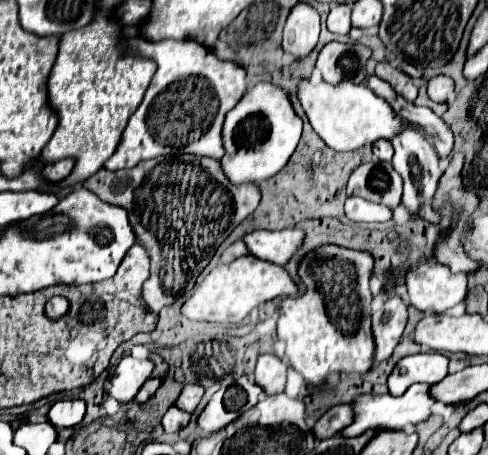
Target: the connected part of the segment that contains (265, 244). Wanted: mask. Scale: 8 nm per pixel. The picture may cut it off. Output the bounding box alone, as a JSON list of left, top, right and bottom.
[243,228,303,266]

